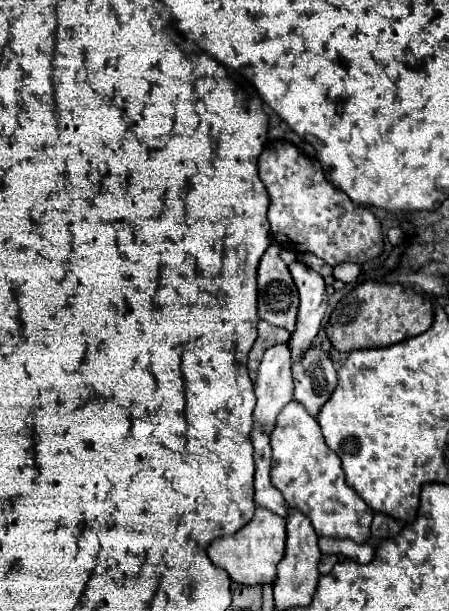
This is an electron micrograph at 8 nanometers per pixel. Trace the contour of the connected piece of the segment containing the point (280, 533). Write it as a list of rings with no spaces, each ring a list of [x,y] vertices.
[[[258,507],[248,525],[244,525],[230,537],[212,541],[206,553],[214,565],[226,569],[232,581],[244,585],[264,585],[264,583],[274,583],[276,565],[284,557],[284,545],[286,545],[286,521],[280,515],[264,507]]]

